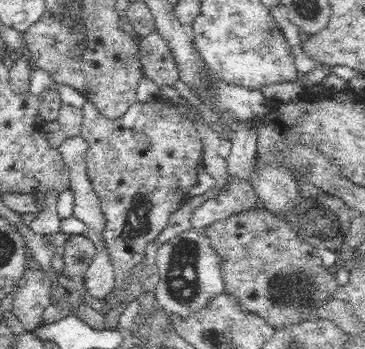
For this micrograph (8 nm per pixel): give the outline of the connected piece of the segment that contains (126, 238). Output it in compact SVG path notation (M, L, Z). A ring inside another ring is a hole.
M163 99L145 103L137 100L122 118L114 120L105 118L98 107L87 100L83 104L83 123L79 134L89 145L88 178L99 198L105 218L103 241L116 273L115 286L118 289L113 291L116 296L111 302L112 308L115 308L120 304L118 301L124 300L126 288L130 285L124 282L130 270L140 264L148 244L164 230L172 213L183 205L187 200L187 192L196 184L203 164L203 145L192 119Z

